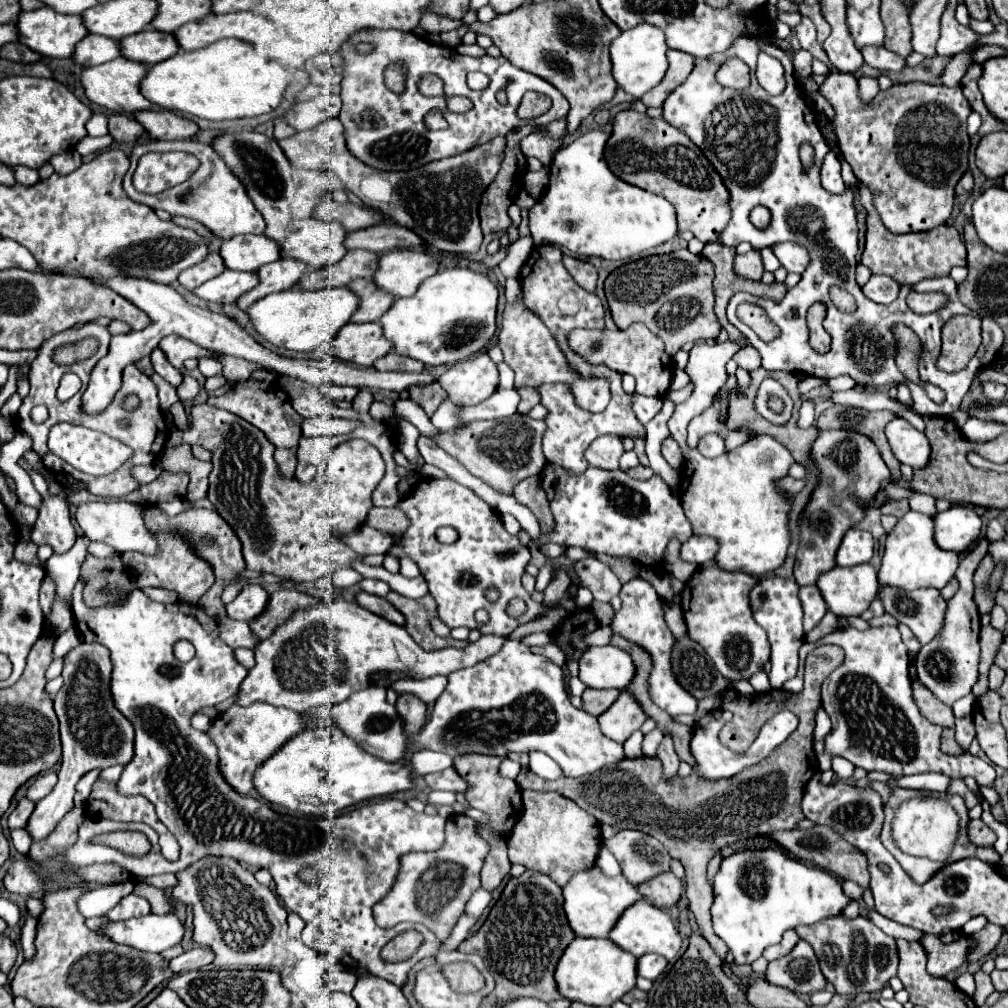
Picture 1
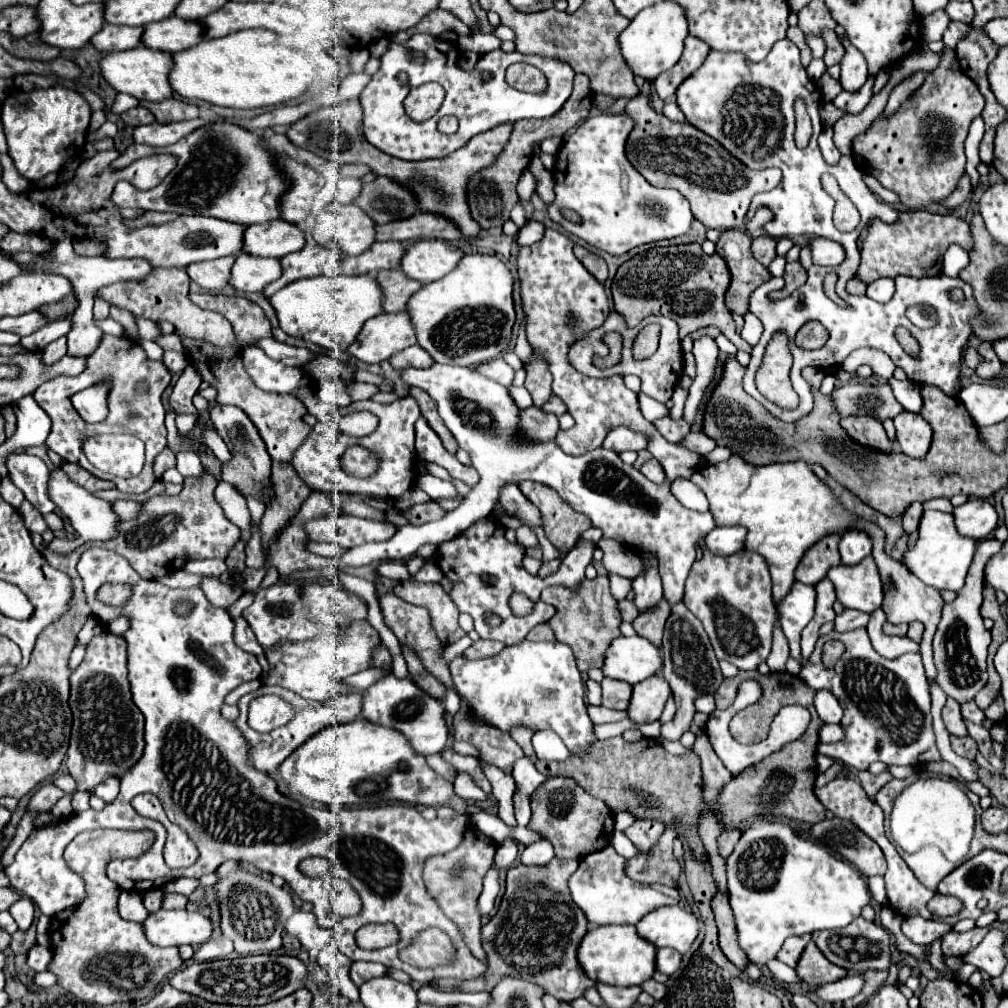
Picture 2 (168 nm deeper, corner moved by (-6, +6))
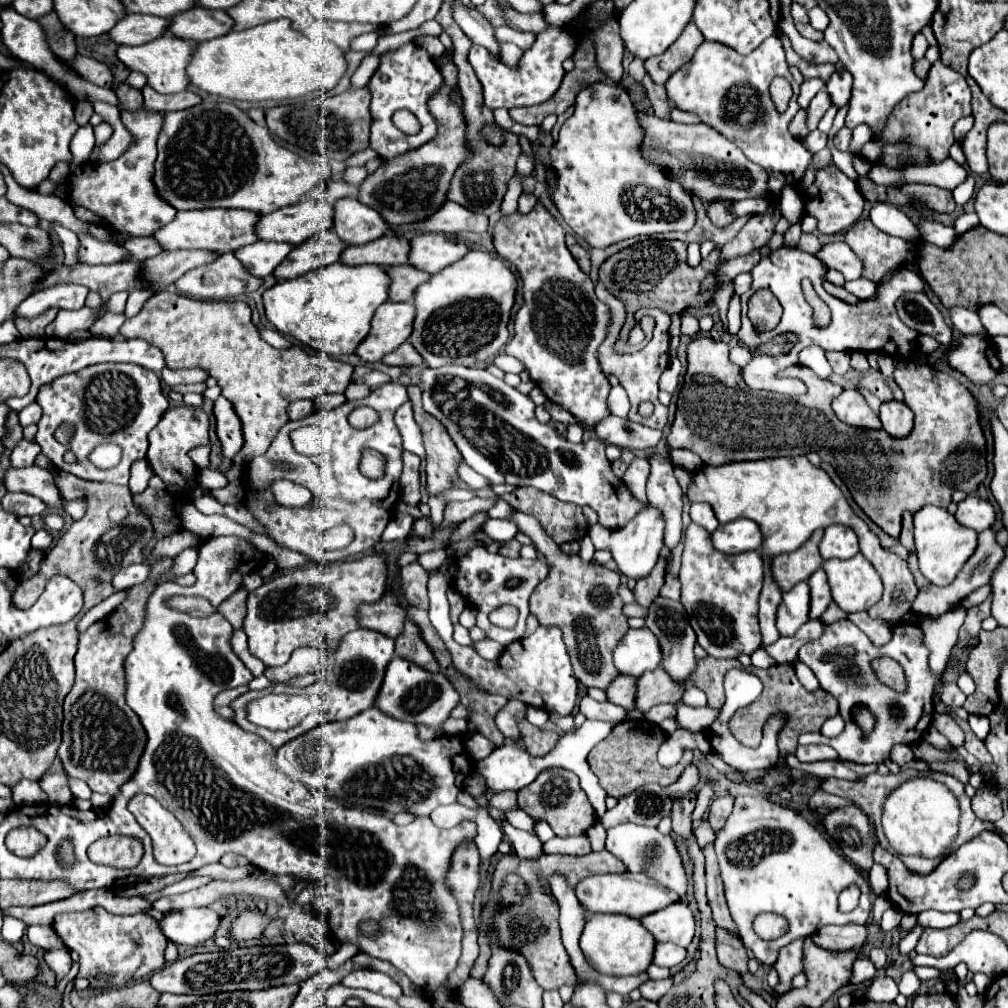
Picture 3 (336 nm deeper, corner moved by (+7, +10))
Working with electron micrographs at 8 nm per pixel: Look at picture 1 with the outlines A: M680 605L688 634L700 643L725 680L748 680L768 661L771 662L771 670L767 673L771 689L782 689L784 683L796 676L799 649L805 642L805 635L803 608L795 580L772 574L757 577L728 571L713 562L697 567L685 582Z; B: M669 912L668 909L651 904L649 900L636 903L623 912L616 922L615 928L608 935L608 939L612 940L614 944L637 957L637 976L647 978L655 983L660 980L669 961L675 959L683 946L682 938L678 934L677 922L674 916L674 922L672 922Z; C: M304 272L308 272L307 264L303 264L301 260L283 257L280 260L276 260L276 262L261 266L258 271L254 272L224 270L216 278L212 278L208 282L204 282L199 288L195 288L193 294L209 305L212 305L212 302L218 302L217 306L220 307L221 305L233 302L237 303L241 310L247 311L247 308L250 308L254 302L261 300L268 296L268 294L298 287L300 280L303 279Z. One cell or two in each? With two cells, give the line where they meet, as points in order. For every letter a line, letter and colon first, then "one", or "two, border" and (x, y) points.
A: two, border (759, 577), (750, 591), (749, 603), (753, 618), (765, 632), (769, 642), (770, 660)
B: two, border (637, 958), (640, 955), (654, 952), (662, 955), (668, 961)
C: two, border (257, 271), (258, 283), (246, 291), (237, 302)

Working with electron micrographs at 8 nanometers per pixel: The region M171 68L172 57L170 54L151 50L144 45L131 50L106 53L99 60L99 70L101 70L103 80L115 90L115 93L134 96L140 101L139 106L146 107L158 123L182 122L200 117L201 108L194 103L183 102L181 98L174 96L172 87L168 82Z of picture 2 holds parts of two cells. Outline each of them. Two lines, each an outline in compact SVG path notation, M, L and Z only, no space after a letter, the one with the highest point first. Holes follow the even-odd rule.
M144 45L131 50L106 53L99 60L99 70L101 70L103 80L115 90L115 93L134 96L138 101L163 102L163 100L173 97L174 93L168 82L171 68L172 57L170 54L151 50Z
M177 96L170 97L163 102L142 100L139 106L146 107L154 115L155 121L162 124L194 120L201 116L201 112L199 112L201 108L194 103L183 102Z

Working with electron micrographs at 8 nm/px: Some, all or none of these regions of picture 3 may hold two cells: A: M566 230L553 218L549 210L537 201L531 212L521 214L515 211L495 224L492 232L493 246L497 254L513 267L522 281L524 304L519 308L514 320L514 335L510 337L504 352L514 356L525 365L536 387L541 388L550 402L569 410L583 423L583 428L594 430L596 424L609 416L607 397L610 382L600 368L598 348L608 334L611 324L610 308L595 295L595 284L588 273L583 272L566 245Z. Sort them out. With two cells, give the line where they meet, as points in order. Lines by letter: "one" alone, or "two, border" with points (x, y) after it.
A: one

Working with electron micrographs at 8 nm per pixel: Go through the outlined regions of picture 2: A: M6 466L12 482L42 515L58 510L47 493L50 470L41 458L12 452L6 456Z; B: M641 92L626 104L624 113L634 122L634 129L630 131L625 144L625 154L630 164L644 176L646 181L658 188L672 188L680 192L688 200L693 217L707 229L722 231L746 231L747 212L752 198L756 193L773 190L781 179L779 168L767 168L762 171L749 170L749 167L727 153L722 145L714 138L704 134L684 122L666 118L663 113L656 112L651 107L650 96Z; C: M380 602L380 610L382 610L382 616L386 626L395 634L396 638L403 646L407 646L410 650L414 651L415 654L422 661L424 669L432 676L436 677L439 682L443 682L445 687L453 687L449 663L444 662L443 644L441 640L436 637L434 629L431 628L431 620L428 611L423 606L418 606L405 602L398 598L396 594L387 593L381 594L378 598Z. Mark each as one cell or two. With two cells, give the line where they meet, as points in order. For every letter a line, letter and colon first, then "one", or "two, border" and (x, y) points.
A: one
B: one
C: one

